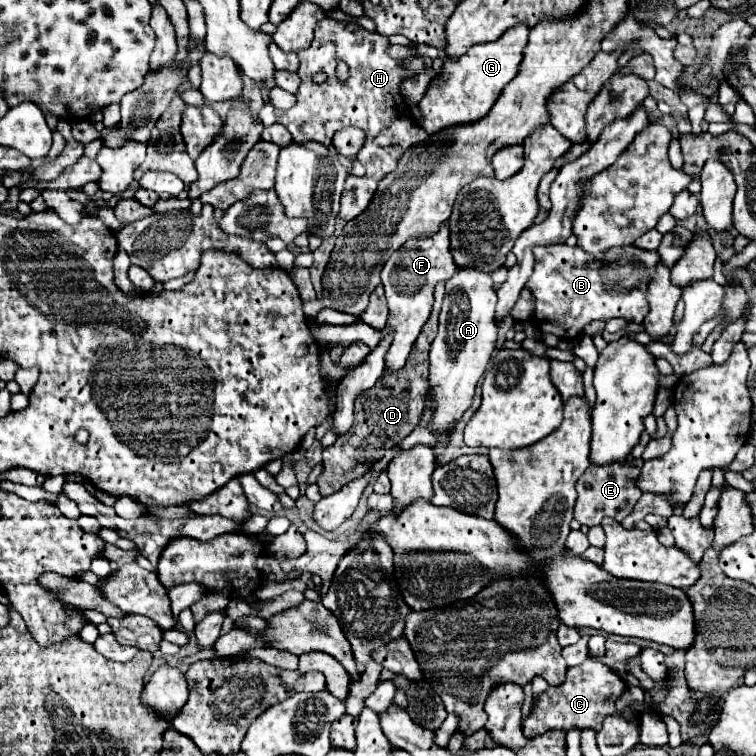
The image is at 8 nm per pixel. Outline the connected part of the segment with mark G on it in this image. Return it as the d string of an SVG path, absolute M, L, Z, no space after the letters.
M516 25L516 29L508 29L498 41L474 45L468 49L466 57L460 57L458 61L446 61L444 73L430 83L430 89L420 101L422 127L430 135L436 135L446 127L470 125L486 117L504 85L516 77L528 33L530 31L526 31L526 25Z

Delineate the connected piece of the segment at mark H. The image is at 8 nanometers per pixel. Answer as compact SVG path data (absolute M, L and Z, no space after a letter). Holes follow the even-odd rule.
M336 19L320 21L310 49L298 53L298 75L302 83L296 95L296 105L288 111L276 111L276 121L292 133L294 143L298 145L308 141L330 145L334 133L350 125L360 127L366 133L368 151L358 151L356 155L366 173L362 177L348 175L346 179L340 201L340 219L344 221L352 221L370 205L378 181L396 169L398 159L404 155L406 149L426 143L430 139L430 135L422 127L416 127L412 123L412 117L408 119L408 105L400 95L400 83L414 77L416 71L406 69L404 59L390 57L386 53L386 47L386 37L378 37L376 33L370 33L360 25L346 25ZM336 55L338 61L344 61L350 69L350 77L346 83L340 83L336 79ZM318 71L324 71L328 75L328 79L320 85L312 83L312 75Z

